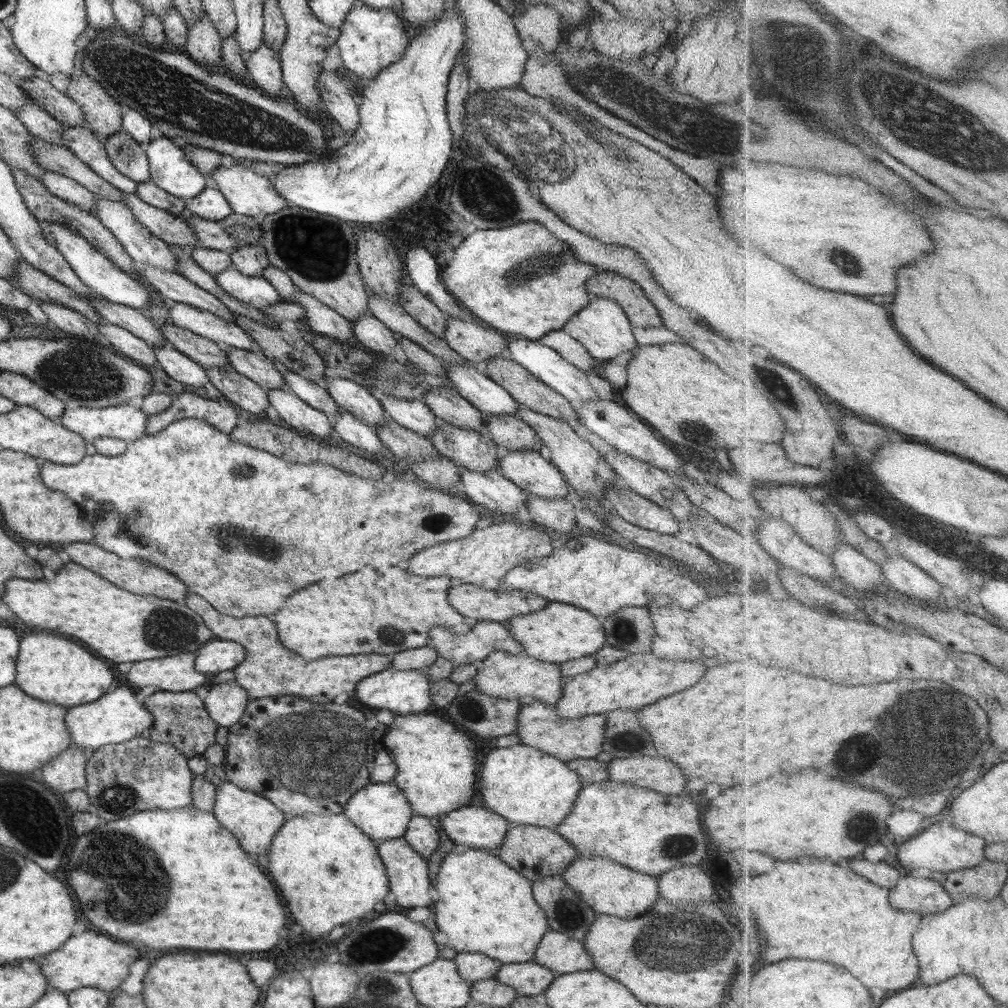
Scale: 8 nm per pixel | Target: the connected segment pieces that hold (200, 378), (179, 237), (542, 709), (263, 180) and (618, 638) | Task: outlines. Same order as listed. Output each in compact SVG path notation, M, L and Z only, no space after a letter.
M169 343L165 346L154 346L153 352L156 353L160 369L172 379L184 385L195 386L199 390L211 382L204 367L196 364Z
M124 193L125 204L132 215L147 230L168 245L178 247L197 244L190 226L184 216L174 216L160 208L155 208L144 202L136 193Z
M533 697L520 700L517 734L520 743L542 750L562 761L577 758L595 758L602 751L602 740L606 732L606 715L590 715L578 719L562 719L555 705L542 703Z
M239 162L232 164L229 168L220 166L214 173L212 178L216 181L218 190L226 197L233 213L243 216L263 216L275 214L289 206L287 200L284 200L278 192L274 190L272 182L267 176L259 176L254 172L252 167L242 165Z
M624 607L610 616L600 616L599 620L606 631L606 644L620 649L626 649L629 654L650 653L651 642L655 636L656 629L648 607Z

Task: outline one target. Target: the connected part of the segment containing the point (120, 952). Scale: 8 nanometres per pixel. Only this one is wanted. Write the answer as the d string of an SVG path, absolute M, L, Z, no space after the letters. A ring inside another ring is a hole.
M86 930L84 934L70 938L62 948L50 954L34 959L42 975L48 979L50 987L69 993L77 988L92 987L103 991L116 993L124 979L130 974L130 964L140 958L140 952L131 944L108 938L108 935L98 934L98 930Z

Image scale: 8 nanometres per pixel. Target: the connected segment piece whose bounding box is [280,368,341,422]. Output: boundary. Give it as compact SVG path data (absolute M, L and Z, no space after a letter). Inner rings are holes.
M282 368L280 372L287 383L287 388L312 408L323 412L330 422L334 422L334 417L341 409L324 386L312 383L312 381L287 368Z

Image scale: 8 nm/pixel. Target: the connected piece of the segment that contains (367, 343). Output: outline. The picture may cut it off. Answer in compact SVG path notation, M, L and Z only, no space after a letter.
M368 312L360 315L352 324L354 336L362 347L370 352L387 356L388 359L392 358L397 339L395 333L381 320Z

